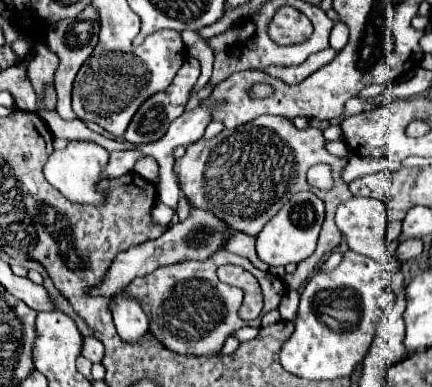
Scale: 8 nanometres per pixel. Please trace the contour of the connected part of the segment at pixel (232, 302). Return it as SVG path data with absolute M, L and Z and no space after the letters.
M227 250L215 252L205 262L181 262L181 264L157 268L149 276L133 280L129 284L129 294L141 302L141 306L149 318L149 332L155 338L159 338L159 342L165 344L169 350L173 350L177 354L185 354L185 356L219 354L223 342L227 340L227 336L233 330L237 330L245 324L261 326L261 318L251 320L251 322L245 322L239 318L237 310L243 300L243 290L219 282L215 270L221 264L239 264L245 270L249 270L251 274L255 274L255 278L259 280L259 286L261 286L263 302L265 302L261 314L267 314L269 310L279 306L279 302L285 294L285 284L281 282L281 278L277 278L269 272L257 270L247 258L235 256Z

